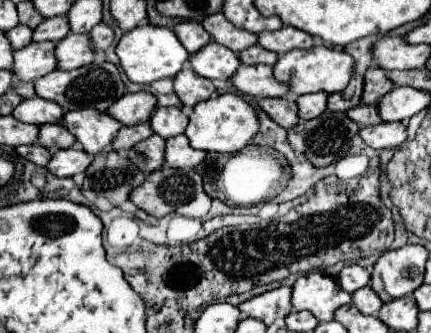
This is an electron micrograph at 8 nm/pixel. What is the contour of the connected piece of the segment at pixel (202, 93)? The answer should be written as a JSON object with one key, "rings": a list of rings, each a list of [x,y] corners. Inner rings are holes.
{"rings":[[[188,66],[182,72],[178,72],[178,76],[174,76],[174,90],[182,100],[182,104],[190,108],[194,108],[194,104],[202,100],[208,100],[216,92],[212,80],[196,76],[196,72]]]}

